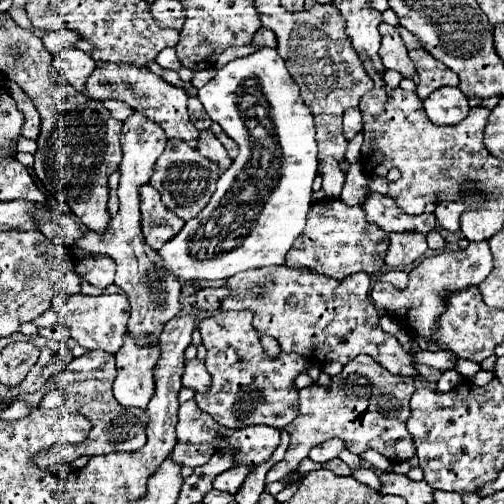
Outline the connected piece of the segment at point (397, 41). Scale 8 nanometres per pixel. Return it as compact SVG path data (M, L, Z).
M381 22L379 24L379 32L383 36L381 48L379 48L379 56L383 60L383 66L389 68L389 70L399 72L403 78L413 78L413 74L417 70L415 70L413 60L407 56L407 48L405 48L397 28Z

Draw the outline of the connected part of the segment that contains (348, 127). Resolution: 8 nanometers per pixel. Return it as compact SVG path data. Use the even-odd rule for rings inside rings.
M359 108L345 110L345 114L343 114L343 134L345 134L345 138L351 140L361 128L363 128L363 122L361 122Z

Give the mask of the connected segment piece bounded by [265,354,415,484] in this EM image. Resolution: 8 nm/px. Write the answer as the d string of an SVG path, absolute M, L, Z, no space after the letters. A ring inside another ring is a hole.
M365 354L345 364L341 374L333 376L327 386L313 384L309 388L299 390L299 414L285 428L291 434L291 444L285 452L285 458L267 472L267 484L285 478L299 466L299 462L309 454L311 448L331 436L339 436L345 442L347 450L353 454L361 454L371 448L389 458L391 464L413 462L413 438L405 428L409 420L409 400L413 392L413 378L391 374Z

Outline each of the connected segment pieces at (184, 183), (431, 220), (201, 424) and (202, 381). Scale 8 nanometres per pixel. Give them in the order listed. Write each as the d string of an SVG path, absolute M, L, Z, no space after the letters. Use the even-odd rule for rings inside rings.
M167 140L163 154L157 158L155 172L149 184L159 190L163 204L167 208L187 222L207 206L209 198L215 192L215 184L219 176L221 176L221 170L217 168L217 164L211 164L211 160L205 160L205 156L201 156L195 148L187 146L183 140Z
M369 192L365 200L361 202L361 208L365 208L365 216L369 222L377 224L385 232L407 232L417 230L427 234L429 230L437 228L435 214L417 214L409 216L397 208L393 198L383 196L379 192Z
M187 400L183 404L179 404L177 410L177 440L179 442L189 442L189 444L211 444L215 450L219 452L229 452L233 456L235 466L257 466L263 464L265 460L269 460L275 452L275 448L279 446L279 430L269 428L269 426L249 426L249 428L241 428L241 430L229 430L225 426L219 426L217 422L211 420L211 416L207 412L201 412L201 408L197 408L195 400Z
M189 360L185 364L185 372L183 372L183 378L181 378L183 386L187 388L193 388L195 392L207 392L207 388L211 386L211 376L205 368L205 362L203 360Z

